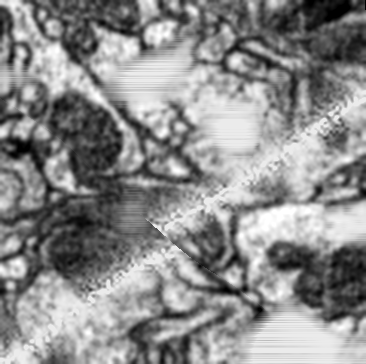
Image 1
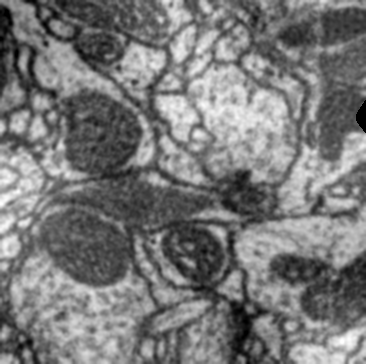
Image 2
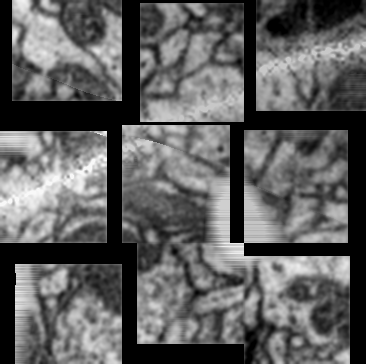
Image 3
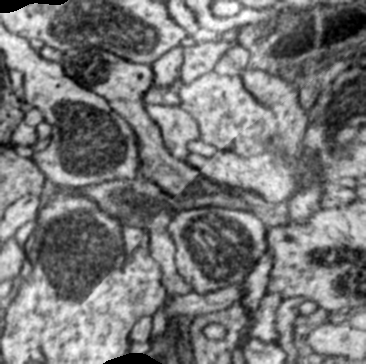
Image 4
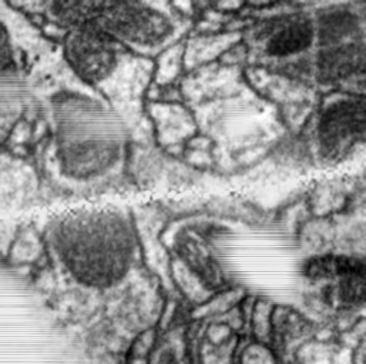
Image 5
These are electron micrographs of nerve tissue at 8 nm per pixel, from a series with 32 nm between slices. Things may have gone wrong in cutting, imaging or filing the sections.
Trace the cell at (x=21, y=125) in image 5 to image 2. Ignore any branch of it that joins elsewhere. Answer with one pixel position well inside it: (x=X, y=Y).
(x=39, y=130)

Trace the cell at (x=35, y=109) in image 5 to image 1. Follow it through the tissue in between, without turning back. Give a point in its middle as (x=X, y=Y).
(x=31, y=92)

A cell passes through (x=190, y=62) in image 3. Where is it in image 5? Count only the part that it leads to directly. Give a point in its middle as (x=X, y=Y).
(x=202, y=48)

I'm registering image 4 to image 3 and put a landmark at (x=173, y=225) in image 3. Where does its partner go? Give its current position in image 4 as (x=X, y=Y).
(x=179, y=203)

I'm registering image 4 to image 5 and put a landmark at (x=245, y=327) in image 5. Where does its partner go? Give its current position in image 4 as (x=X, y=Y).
(x=246, y=325)

